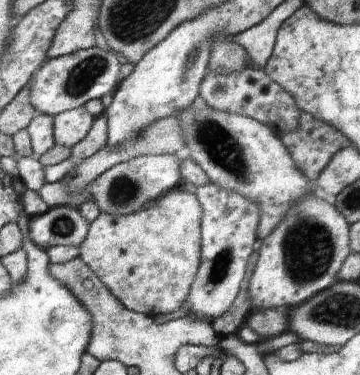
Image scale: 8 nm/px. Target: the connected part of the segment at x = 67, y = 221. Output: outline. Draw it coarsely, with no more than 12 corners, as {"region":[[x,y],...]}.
{"region":[[54,206],[28,222],[32,243],[79,247],[89,223],[78,208]]}

